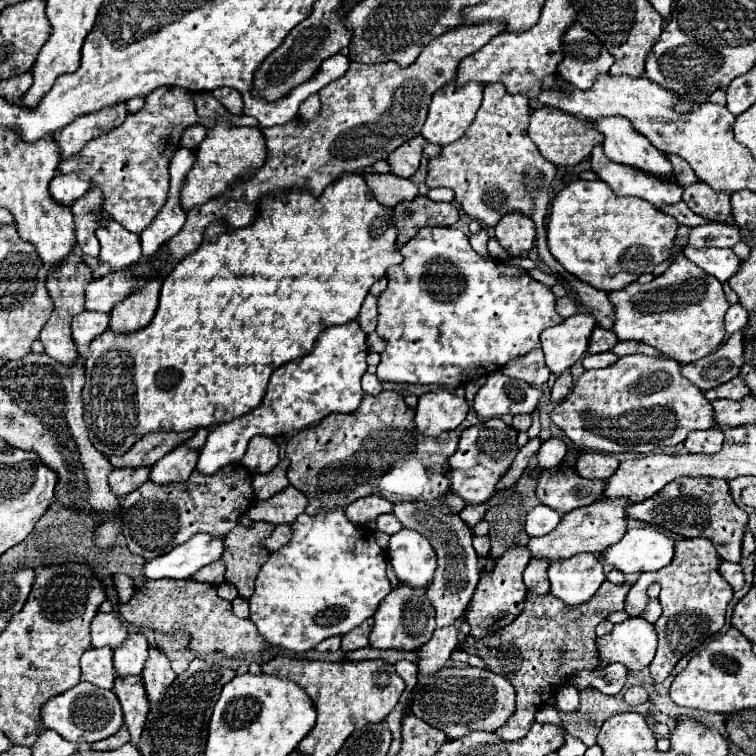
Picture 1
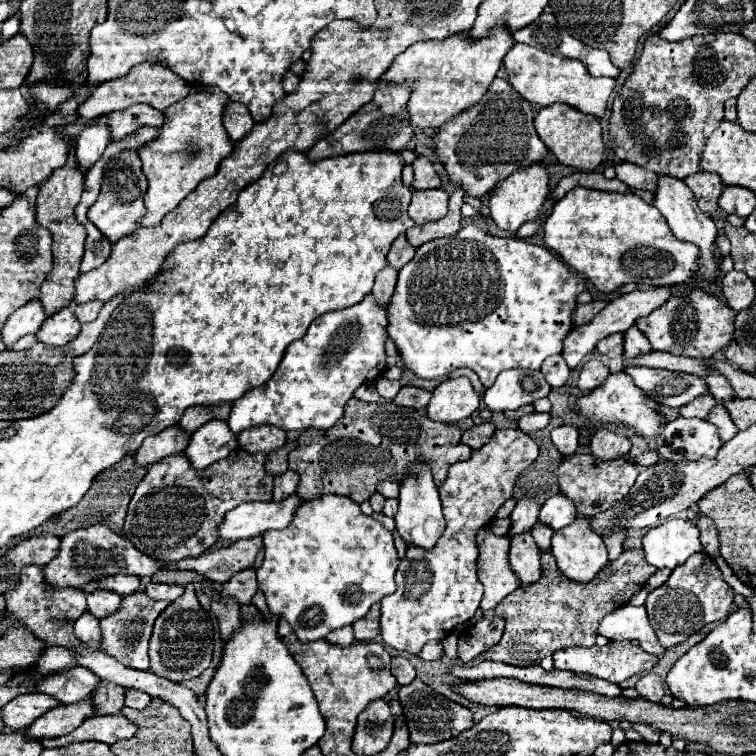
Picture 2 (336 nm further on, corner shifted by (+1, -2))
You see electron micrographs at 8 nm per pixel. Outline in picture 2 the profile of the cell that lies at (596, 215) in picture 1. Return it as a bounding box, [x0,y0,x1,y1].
[544,190,698,294]

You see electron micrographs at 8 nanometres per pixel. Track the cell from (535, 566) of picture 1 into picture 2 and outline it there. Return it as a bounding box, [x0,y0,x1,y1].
[532,522,554,550]

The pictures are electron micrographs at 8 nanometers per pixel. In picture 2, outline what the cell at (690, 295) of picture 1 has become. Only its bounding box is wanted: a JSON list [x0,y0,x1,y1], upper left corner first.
[636,288,736,360]

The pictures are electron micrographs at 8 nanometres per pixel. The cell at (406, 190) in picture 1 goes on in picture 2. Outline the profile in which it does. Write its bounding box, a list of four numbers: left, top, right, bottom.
[408,188,448,224]

